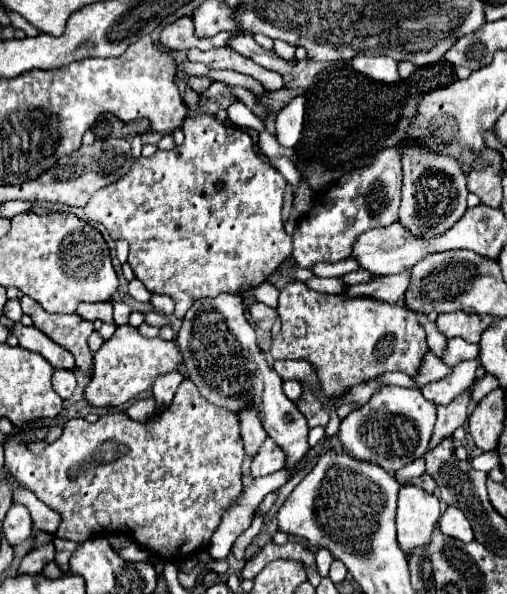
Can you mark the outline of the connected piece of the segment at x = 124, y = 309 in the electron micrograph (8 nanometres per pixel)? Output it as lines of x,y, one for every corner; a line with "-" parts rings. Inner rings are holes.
111,301
113,303
113,311
115,311
115,323
117,325
123,325
123,323
127,323
127,317
129,317
129,313
133,311
129,305
125,305
125,303
121,303
121,301

